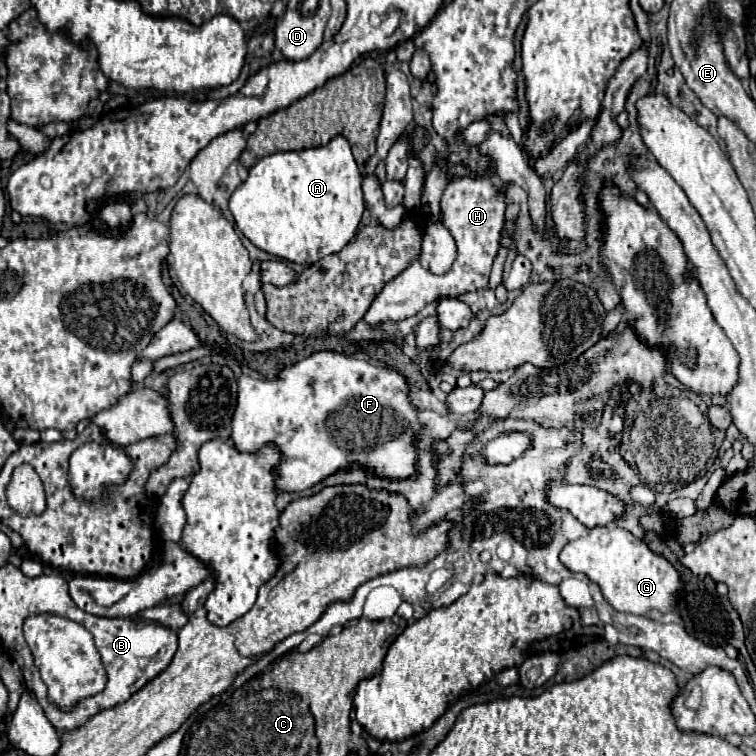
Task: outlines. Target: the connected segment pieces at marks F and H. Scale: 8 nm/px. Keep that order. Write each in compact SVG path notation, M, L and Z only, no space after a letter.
M314 352L312 356L284 368L274 380L266 380L266 378L250 378L250 376L240 376L238 378L238 404L236 404L236 412L232 418L232 440L236 444L236 448L240 452L256 452L262 444L266 442L276 442L278 450L282 452L282 464L276 468L276 488L280 492L302 492L314 484L318 484L322 478L326 478L328 474L334 474L340 468L348 468L352 462L360 462L372 470L376 470L378 476L386 476L386 478L406 478L406 476L414 476L414 460L416 460L416 452L414 452L414 436L418 434L420 426L416 420L416 408L408 402L408 384L406 378L390 368L376 368L364 360L356 360L352 356L344 356L338 352Z
M460 178L446 186L442 196L442 222L452 232L456 246L458 246L458 258L452 264L452 268L436 276L420 266L420 262L412 262L402 274L398 274L394 280L390 280L382 292L374 298L372 306L364 314L364 322L368 324L380 324L380 322L396 322L404 320L408 316L418 314L428 302L440 298L440 296L460 296L464 292L482 290L488 284L488 274L492 268L492 262L496 258L498 246L500 246L500 230L504 224L504 194L500 194L490 178Z

